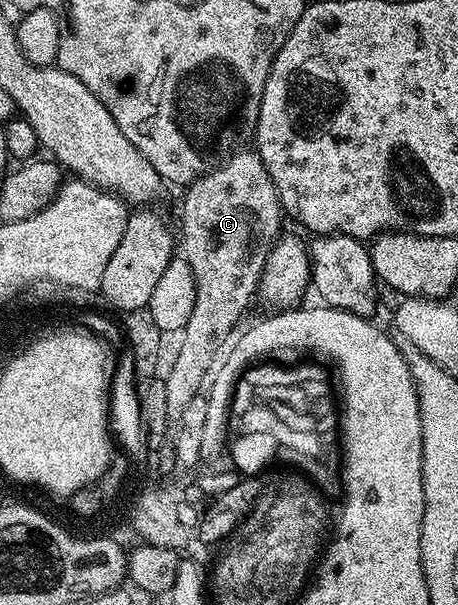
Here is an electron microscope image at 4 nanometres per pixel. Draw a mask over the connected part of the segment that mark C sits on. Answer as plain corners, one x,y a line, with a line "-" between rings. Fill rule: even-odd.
243,152
232,153
223,164
203,177
198,177
196,181
192,181
186,186
184,192
187,194
183,197
183,214
179,217
179,229
177,225
177,245
182,257
186,259
193,271
197,299
193,301
193,315
189,315
189,323
185,323
185,327
178,334
179,350
175,353
175,362
172,363
171,370
165,373
165,391
167,392
165,404
169,407
169,426
171,427
178,426
181,415
185,415
186,405
193,398
200,396
221,350
236,332
235,324
242,319
243,312
250,307
251,299
254,300
267,262
267,254
271,246
279,240
281,236
279,228
282,227
283,221
285,222
277,187
273,187
273,179
265,163
261,163
258,152

